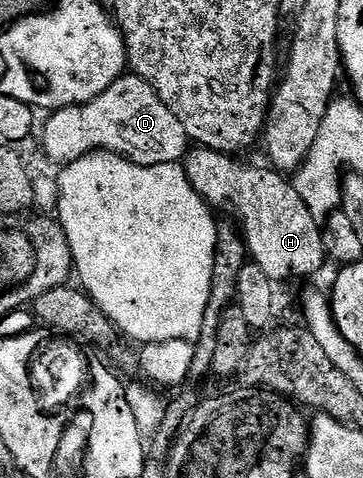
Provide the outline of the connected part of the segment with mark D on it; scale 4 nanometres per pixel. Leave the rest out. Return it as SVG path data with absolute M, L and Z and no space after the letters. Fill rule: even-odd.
M134 75L119 77L105 91L101 91L97 99L89 99L89 103L56 109L48 117L51 118L41 125L43 149L49 160L59 161L58 163L70 163L90 153L106 151L126 155L138 165L160 165L182 162L189 152L189 138L185 127L181 127L181 119L177 119L177 115L173 115L173 111L169 111L169 107L161 103L157 91L153 91L153 87L145 83L145 79Z

